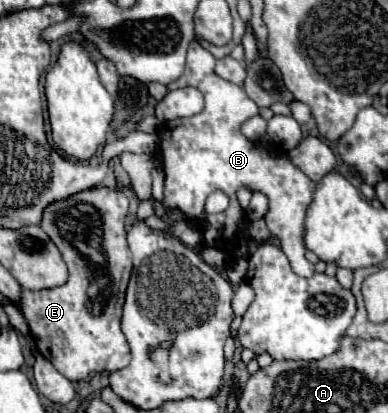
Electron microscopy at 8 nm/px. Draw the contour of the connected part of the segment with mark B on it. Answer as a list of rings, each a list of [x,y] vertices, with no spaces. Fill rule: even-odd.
[[[192,41],[188,47],[188,59],[186,59],[186,71],[180,79],[168,85],[168,89],[180,89],[180,87],[196,87],[202,91],[206,105],[200,111],[200,115],[186,117],[186,119],[174,119],[168,121],[160,133],[160,153],[164,157],[164,203],[170,207],[178,207],[186,219],[208,219],[208,223],[224,223],[224,233],[216,231],[204,233],[204,243],[210,247],[218,247],[226,253],[234,247],[234,237],[238,231],[238,225],[242,225],[244,213],[238,207],[236,191],[240,187],[246,187],[248,191],[262,191],[268,197],[270,211],[266,215],[268,229],[272,237],[280,241],[280,249],[288,257],[292,271],[302,277],[314,275],[314,265],[306,259],[306,247],[304,247],[304,217],[306,209],[312,203],[314,195],[314,181],[310,181],[290,159],[284,151],[276,153],[274,149],[268,149],[260,143],[252,143],[246,139],[240,131],[240,125],[258,115],[258,105],[244,95],[244,89],[218,77],[214,73],[214,55],[206,51],[198,41]],[[214,191],[224,191],[230,197],[230,205],[226,213],[218,215],[206,215],[204,203],[206,197]]]

